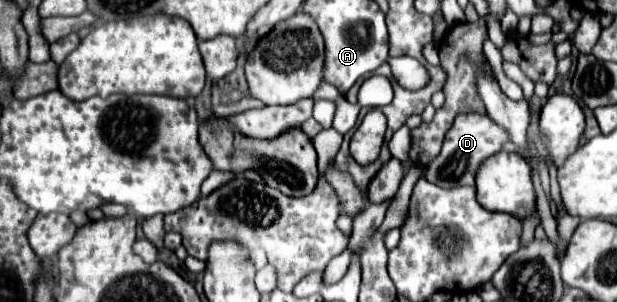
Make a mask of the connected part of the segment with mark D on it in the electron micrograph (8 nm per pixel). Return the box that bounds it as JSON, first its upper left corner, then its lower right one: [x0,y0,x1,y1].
[426,113,510,187]

